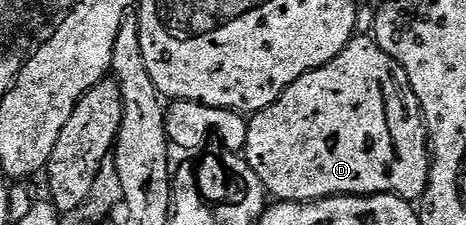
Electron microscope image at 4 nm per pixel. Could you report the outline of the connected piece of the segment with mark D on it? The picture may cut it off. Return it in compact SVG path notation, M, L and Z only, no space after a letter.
M354 37L345 45L342 53L338 53L338 57L334 57L326 65L315 67L310 73L298 77L298 81L291 83L280 94L278 101L274 101L274 105L255 112L248 119L248 132L242 158L250 165L250 169L254 169L254 173L262 181L265 192L269 196L276 195L272 197L286 203L310 203L317 199L329 199L331 195L399 195L402 199L420 201L424 198L424 190L428 184L432 164L428 127L424 124L424 115L420 111L418 97L414 97L414 89L410 89L410 81L406 77L402 65L398 65L398 61L394 61L394 57L390 57L390 53L382 50L372 37Z

